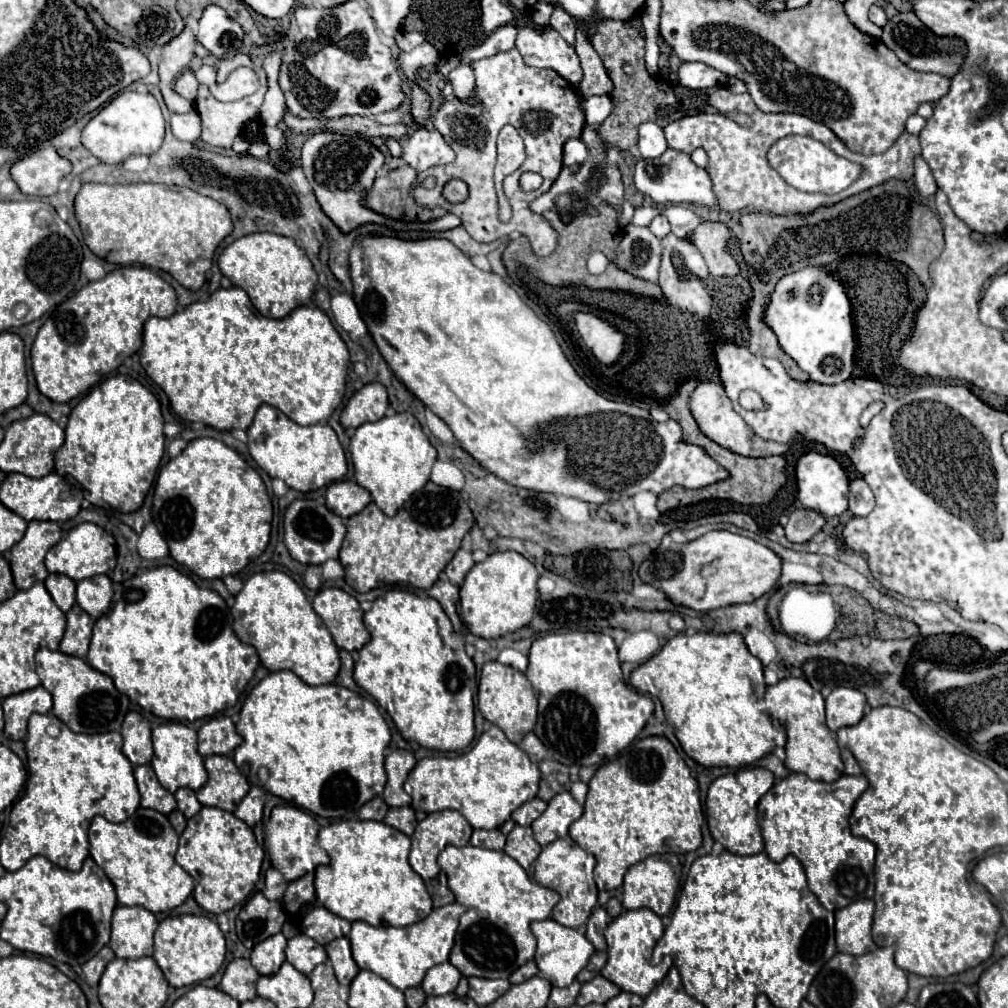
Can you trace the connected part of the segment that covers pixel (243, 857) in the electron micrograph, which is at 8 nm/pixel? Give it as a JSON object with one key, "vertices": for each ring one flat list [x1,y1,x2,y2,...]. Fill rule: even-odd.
{"vertices":[[203,807,187,821,175,855,175,861,197,879,193,897,209,913,225,913,245,901,259,879,263,859,264,850,257,845,253,829,233,813,217,807]]}

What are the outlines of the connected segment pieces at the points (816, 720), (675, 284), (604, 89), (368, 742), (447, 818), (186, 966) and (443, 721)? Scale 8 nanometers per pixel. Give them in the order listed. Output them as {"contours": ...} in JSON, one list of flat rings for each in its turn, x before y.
{"contours":[[[787,677,787,679,781,679,777,685,767,687,765,709,787,731,785,767,789,771,805,773,809,779,827,781,827,783,831,783,833,779,839,779,843,775,843,761,839,755,839,747,837,747,835,739,831,737,829,727,825,725,823,697,805,679]],[[673,251,663,259,659,271,659,287,663,289,667,301,679,311,689,311,699,317,709,317,713,307,713,297,705,291,699,277,683,277,673,265]],[[581,29,577,31,575,51,581,59,581,69,583,69,583,79,579,83,581,91,585,95,609,95,613,91,613,81,609,79,601,63,601,57,593,51,587,35]],[[293,671,269,673,247,695,237,721,237,733,243,737,243,743,233,751,233,761,241,775,257,785,259,767,267,767,269,779,263,787,305,811,329,819,355,819,357,811,369,799,383,793,387,781,385,749,391,743,389,725,373,701,349,691,347,687,335,683,311,687,293,675]],[[453,809,429,813,417,827,411,837,411,853,409,863,411,867,423,877,431,879,440,872,437,863,439,853,447,845,465,847,471,839,471,825,467,819]],[[177,915,167,917,159,923,155,931,155,953,153,959,161,967,165,979,173,987,195,985,211,975,225,961,225,937,215,921,203,915]],[[393,589,393,591,387,591,383,597,377,597,373,601,373,607,363,615,363,621,365,621,365,627,371,635,371,641,359,651,359,661,355,663,355,681,359,687,363,687,381,707,387,709,387,713,391,715,391,719,395,721,399,733,403,735,405,741,417,741,421,747,427,747,427,749,437,749,437,751,461,751,465,749,475,737,475,725,474,725,474,691,477,691,477,675,475,675,475,665,473,661,467,657,465,651,465,643,457,643,455,639,455,631,453,631,453,625,449,621,449,617,445,615,445,611,441,609,441,605,427,597,427,599,421,599,413,593,407,593,407,591,399,591,399,589]]]}

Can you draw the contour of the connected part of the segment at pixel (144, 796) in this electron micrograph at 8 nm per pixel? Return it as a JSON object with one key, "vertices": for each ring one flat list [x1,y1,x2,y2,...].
{"vertices":[[151,765,135,767,135,779,139,785,139,793,141,793,141,807,161,811,163,815,169,815,177,807,173,793,161,787]]}

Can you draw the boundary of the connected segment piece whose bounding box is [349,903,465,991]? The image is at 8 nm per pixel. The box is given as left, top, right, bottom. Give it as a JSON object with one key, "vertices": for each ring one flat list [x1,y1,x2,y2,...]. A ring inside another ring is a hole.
{"vertices":[[449,903,439,909,433,909,427,919,407,925,407,927,391,927,391,925,373,927,365,921,355,921,349,933,353,959,359,965,359,969,367,969,381,975,385,981,389,981,401,991,405,991,407,987,421,985,425,973,433,965,445,963,449,959,449,951,453,947,459,917,463,913,465,913,463,905]]}

